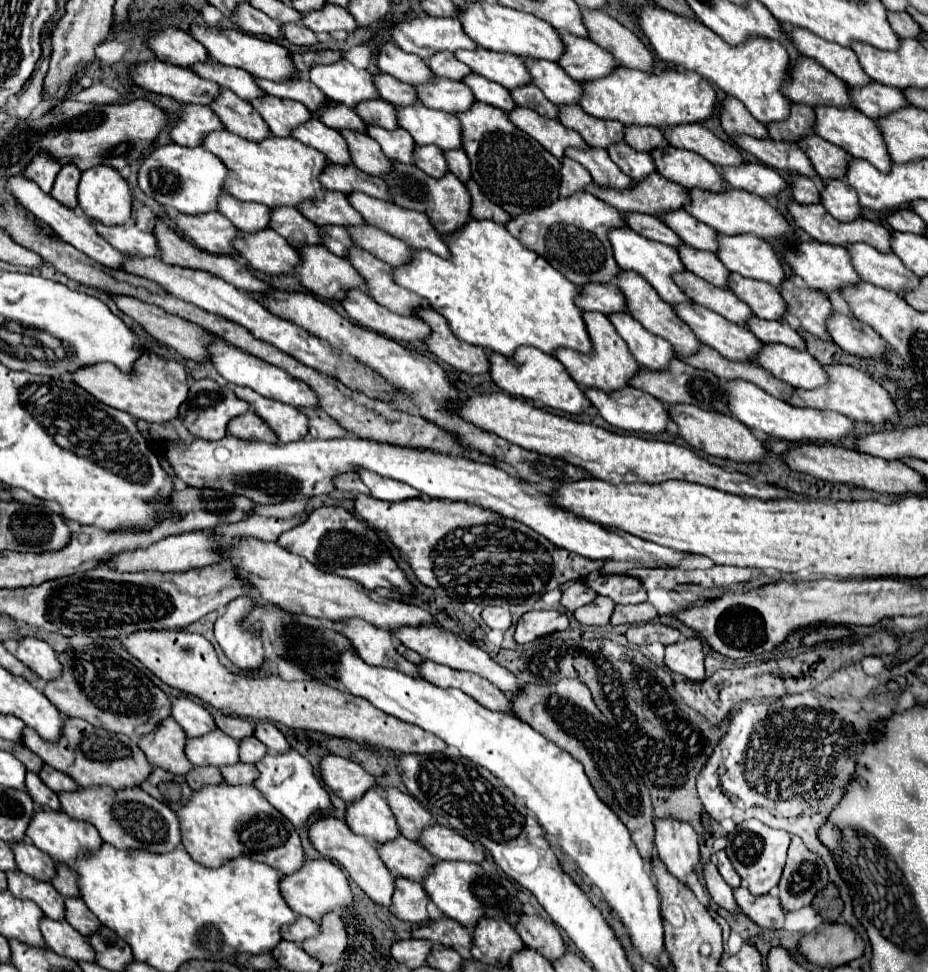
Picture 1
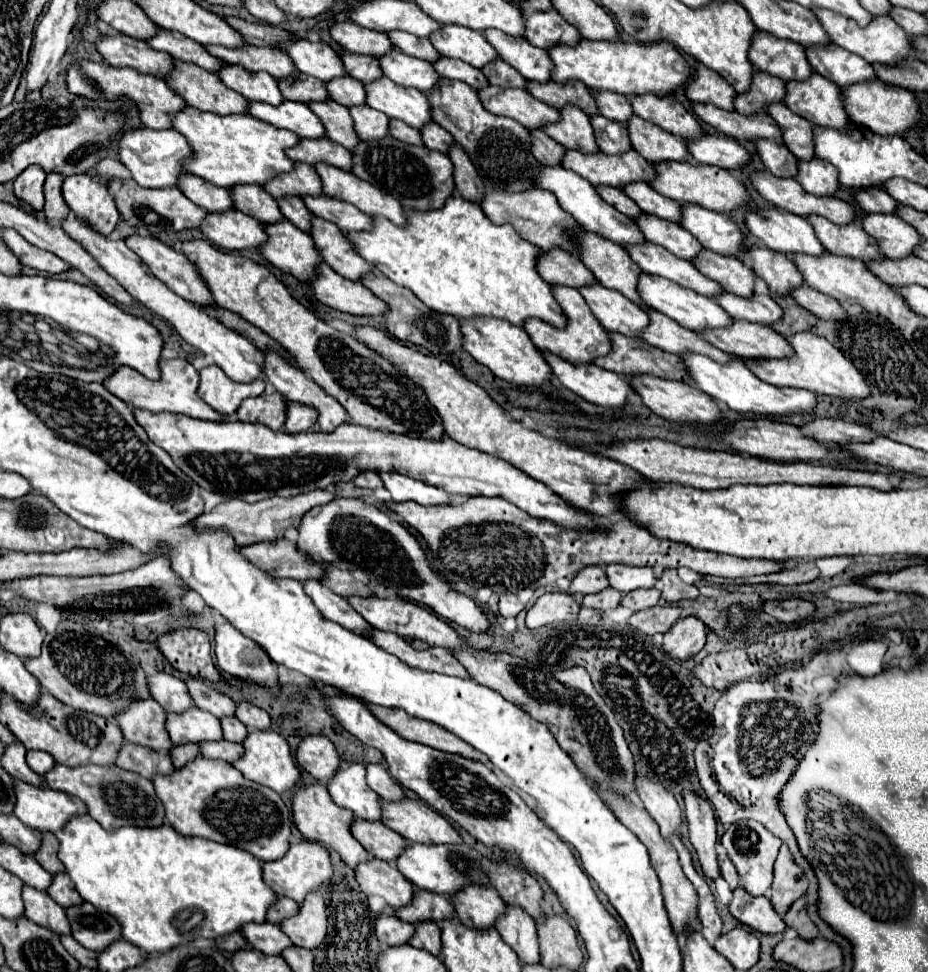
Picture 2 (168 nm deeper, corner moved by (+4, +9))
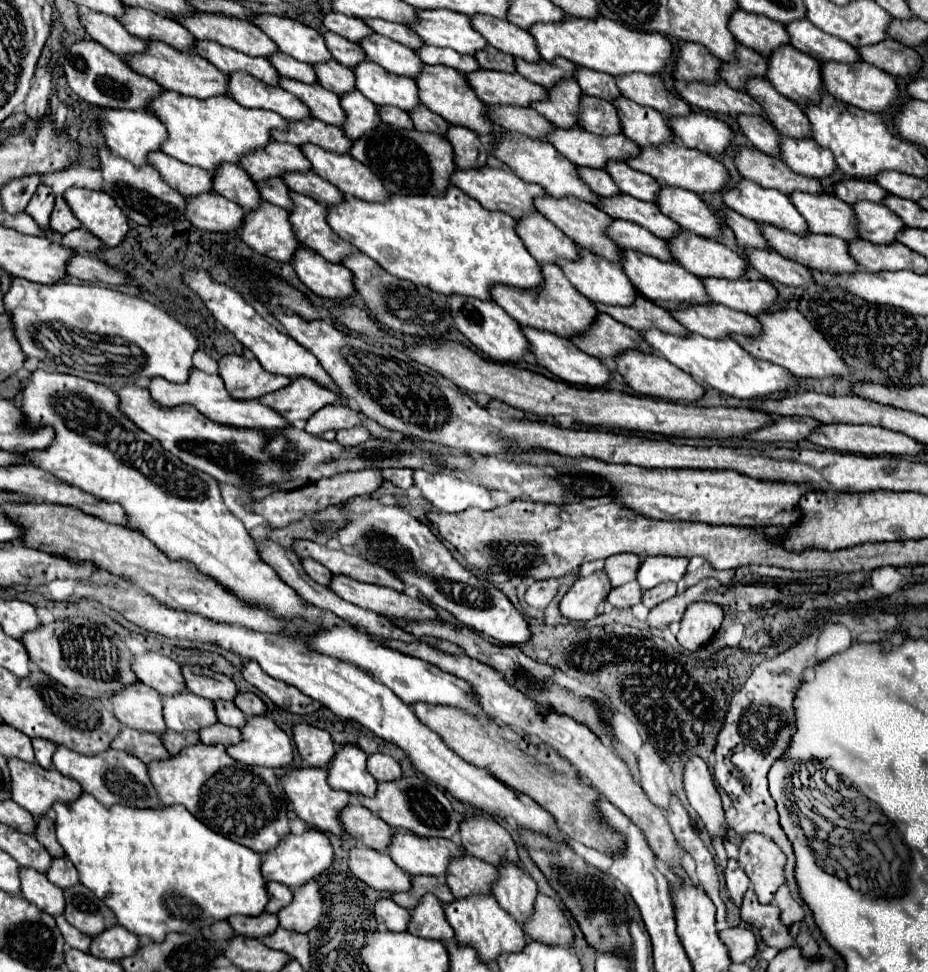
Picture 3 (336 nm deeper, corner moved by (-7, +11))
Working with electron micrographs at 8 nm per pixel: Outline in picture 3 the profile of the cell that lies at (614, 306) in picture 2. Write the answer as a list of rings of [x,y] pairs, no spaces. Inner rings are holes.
[[[580,249],[580,261],[560,261],[558,267],[568,281],[594,303],[630,305],[636,299],[636,289],[620,265],[584,253],[584,249]]]

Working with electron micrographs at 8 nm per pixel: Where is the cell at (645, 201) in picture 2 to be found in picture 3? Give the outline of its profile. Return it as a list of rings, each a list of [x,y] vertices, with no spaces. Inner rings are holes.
[[[608,161],[608,165],[604,169],[612,177],[612,181],[618,185],[620,193],[632,195],[640,201],[656,199],[656,193],[660,189],[656,179],[652,179],[640,171],[634,171],[626,163],[620,163],[620,161]]]

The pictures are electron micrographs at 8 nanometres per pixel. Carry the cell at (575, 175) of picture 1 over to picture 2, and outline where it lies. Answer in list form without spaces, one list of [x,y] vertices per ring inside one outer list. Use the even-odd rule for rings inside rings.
[[[531,131],[531,137],[533,137],[533,155],[535,159],[539,159],[543,165],[561,165],[561,159],[565,155],[565,149],[549,139],[545,135],[545,131]]]

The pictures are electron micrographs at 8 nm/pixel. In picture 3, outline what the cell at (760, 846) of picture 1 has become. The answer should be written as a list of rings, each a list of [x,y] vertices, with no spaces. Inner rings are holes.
[[[750,833],[740,845],[738,863],[764,905],[774,899],[774,893],[784,883],[784,859],[780,847],[760,833]]]

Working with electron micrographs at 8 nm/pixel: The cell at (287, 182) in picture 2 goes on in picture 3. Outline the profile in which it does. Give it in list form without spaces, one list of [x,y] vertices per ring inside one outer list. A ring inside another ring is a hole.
[[[270,141],[264,149],[248,153],[240,167],[254,179],[262,181],[268,177],[282,177],[288,171],[310,171],[310,161],[294,145]]]

